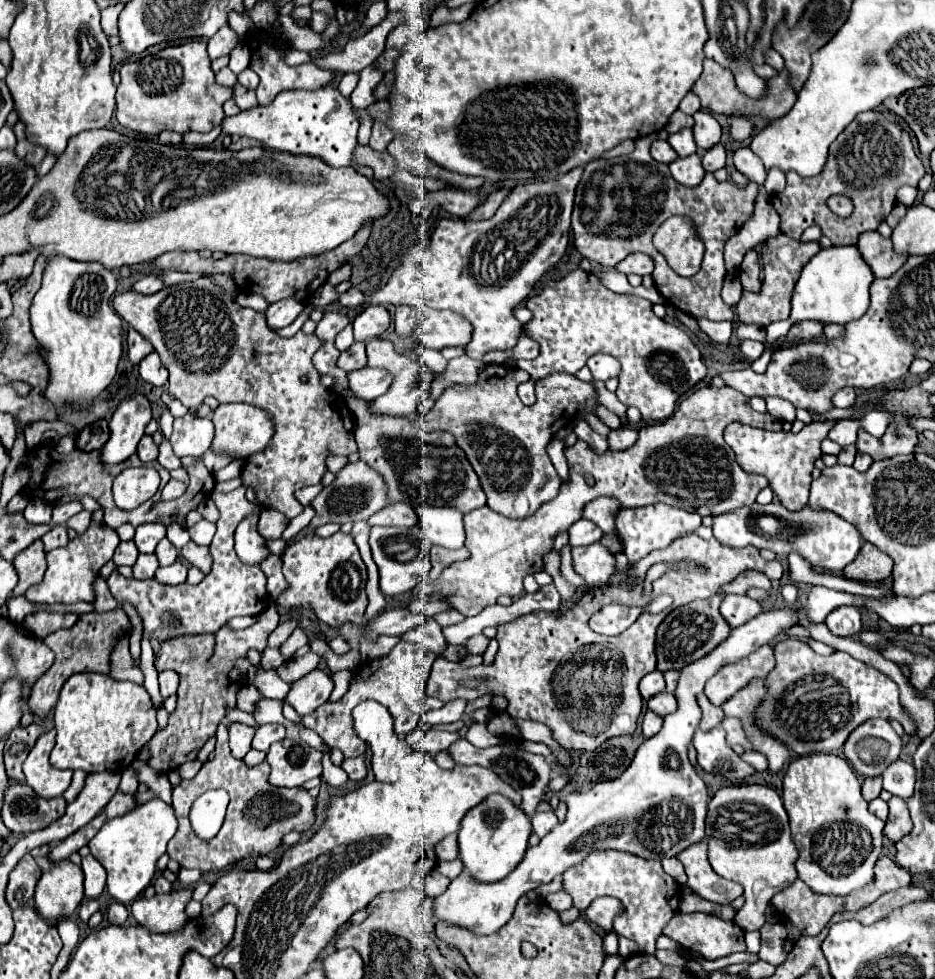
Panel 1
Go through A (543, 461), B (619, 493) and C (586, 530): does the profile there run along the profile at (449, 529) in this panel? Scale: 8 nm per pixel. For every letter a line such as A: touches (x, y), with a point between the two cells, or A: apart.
A: apart
B: touches (464, 530)
C: apart

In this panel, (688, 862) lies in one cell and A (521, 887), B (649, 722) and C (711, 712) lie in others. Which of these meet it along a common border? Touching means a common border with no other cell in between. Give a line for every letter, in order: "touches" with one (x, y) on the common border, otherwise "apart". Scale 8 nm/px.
A: touches (690, 845)
B: apart
C: apart

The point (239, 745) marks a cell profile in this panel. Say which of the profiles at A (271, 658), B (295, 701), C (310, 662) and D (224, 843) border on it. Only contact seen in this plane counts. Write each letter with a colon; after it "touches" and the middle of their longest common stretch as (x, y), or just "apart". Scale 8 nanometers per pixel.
A: apart
B: apart
C: apart
D: touches (229, 746)

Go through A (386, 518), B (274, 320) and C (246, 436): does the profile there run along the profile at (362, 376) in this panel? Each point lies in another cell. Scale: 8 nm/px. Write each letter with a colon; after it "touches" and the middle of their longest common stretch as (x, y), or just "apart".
A: apart
B: apart
C: apart

